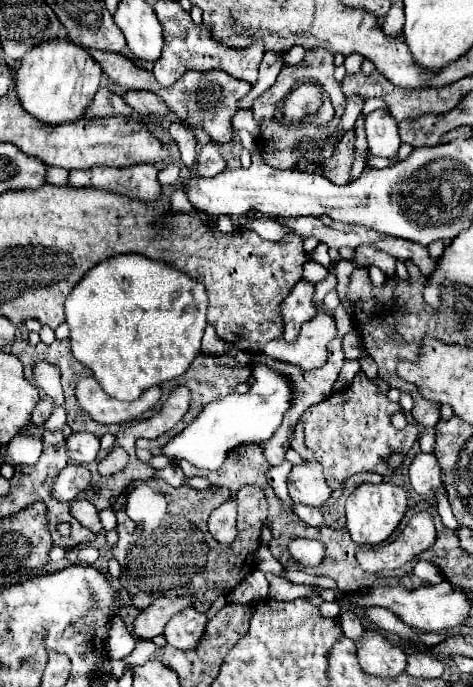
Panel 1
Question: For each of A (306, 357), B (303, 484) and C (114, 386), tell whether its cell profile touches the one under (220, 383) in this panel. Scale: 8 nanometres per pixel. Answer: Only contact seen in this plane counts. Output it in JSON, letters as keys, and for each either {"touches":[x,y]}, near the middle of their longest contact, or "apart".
{"A":"apart","B":"apart","C":{"touches":[186,370]}}

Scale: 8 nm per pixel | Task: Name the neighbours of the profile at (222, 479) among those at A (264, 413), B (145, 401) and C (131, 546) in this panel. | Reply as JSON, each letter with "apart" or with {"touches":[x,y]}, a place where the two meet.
{"A":{"touches":[222,462]},"B":"apart","C":{"touches":[249,484]}}

